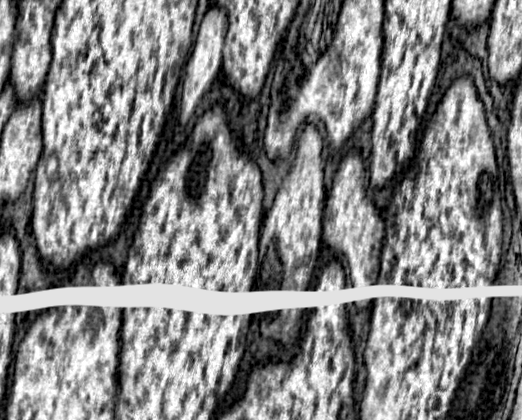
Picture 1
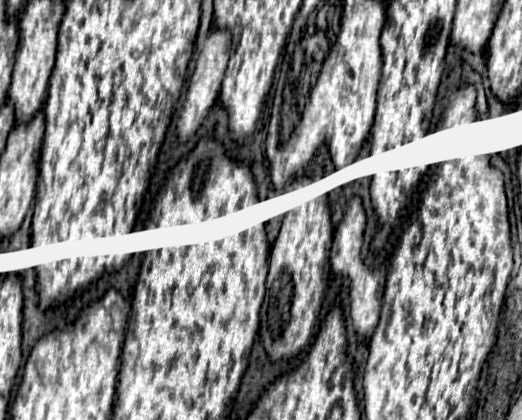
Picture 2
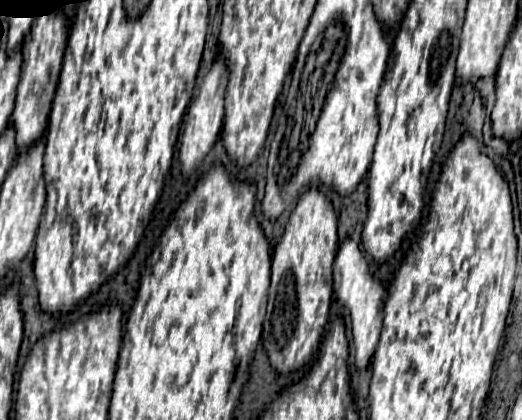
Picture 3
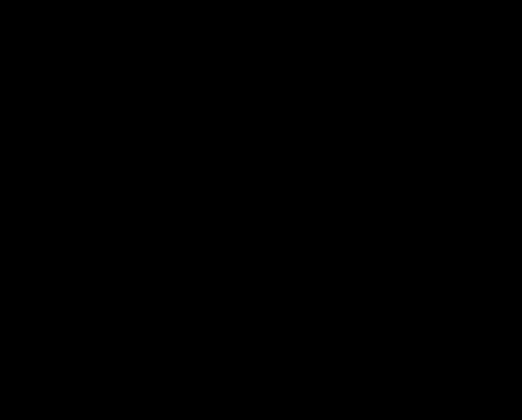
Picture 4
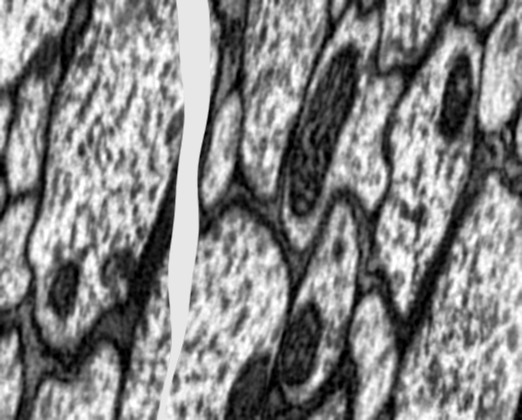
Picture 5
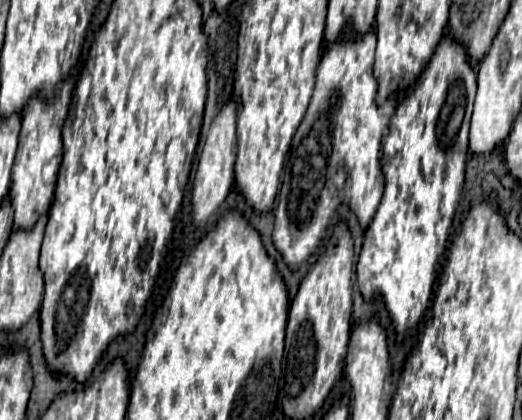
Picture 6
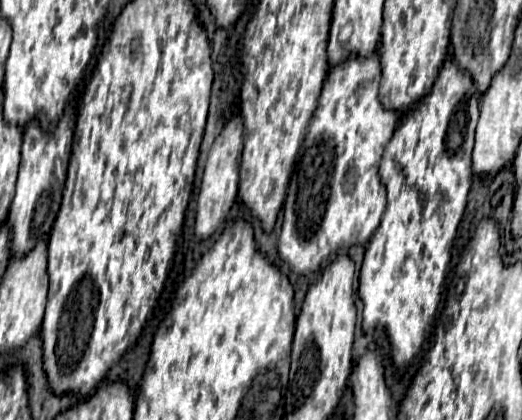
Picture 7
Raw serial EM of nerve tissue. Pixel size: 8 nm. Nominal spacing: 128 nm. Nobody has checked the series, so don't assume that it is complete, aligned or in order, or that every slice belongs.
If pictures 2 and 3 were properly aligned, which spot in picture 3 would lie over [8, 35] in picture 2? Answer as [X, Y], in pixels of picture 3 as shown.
[9, 41]

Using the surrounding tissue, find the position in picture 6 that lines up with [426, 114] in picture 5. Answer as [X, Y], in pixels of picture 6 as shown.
[415, 114]

